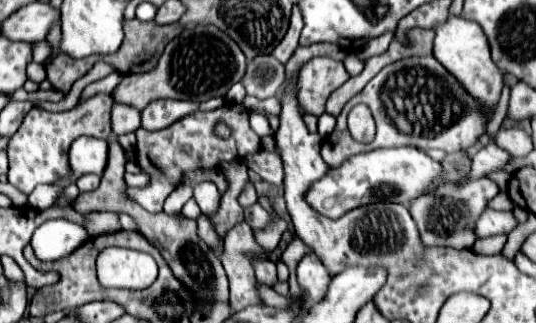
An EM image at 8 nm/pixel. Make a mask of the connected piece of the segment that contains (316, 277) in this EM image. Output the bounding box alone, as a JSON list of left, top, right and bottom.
[297,252,331,302]

